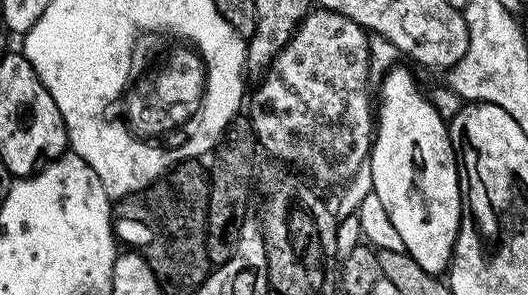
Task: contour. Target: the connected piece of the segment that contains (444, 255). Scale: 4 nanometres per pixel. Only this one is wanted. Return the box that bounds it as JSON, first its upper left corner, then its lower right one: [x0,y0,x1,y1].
[370,67,462,275]

